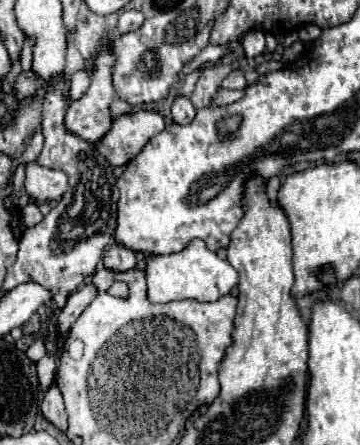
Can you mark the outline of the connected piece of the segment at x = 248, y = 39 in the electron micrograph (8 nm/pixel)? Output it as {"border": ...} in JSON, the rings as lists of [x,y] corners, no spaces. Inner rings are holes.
{"border":[[[251,30],[251,32],[247,32],[245,36],[243,36],[243,48],[245,48],[245,54],[247,54],[247,58],[251,60],[251,58],[257,58],[257,56],[261,56],[263,54],[263,50],[265,50],[265,34],[261,32],[261,30]]]}

